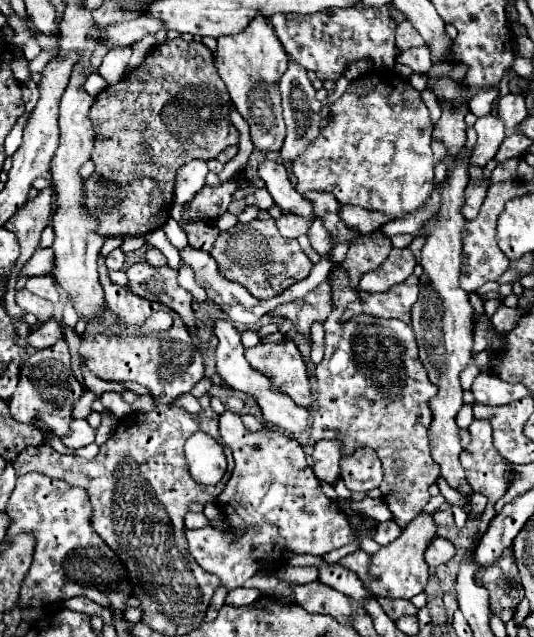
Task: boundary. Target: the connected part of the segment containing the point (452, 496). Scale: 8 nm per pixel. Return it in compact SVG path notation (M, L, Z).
M439 477L436 480L436 484L438 485L441 494L450 505L457 505L463 509L463 498L461 498L461 495L448 485L444 478Z

